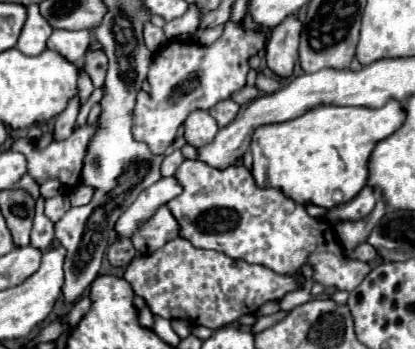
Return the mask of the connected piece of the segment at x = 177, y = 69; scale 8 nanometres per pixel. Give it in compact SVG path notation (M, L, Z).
M246 16L246 30L232 22L226 22L224 34L212 46L170 42L156 52L150 66L148 82L150 92L140 90L134 106L134 140L146 142L152 154L164 154L176 136L178 126L186 120L192 110L212 108L216 102L230 98L246 84L246 74L250 70L248 58L266 46L266 32Z

